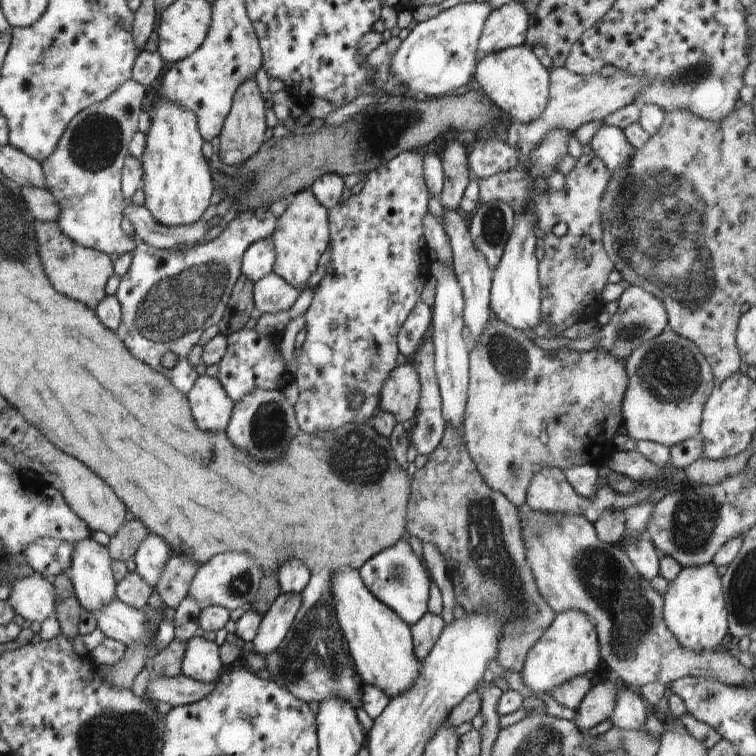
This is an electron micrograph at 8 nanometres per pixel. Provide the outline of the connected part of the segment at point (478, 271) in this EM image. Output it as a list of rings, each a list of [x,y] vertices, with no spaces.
[[[446,209],[443,220],[444,230],[447,232],[453,252],[453,270],[458,284],[463,290],[463,319],[464,324],[468,326],[468,330],[470,330],[469,345],[474,348],[474,346],[478,344],[484,327],[490,318],[491,308],[489,294],[493,271],[488,266],[486,257],[474,246],[468,230],[469,226],[462,220],[460,214],[458,214],[457,211]]]

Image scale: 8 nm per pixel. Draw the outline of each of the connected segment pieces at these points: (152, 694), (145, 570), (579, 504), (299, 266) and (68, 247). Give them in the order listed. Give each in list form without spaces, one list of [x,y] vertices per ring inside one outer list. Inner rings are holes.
[[[150,668],[146,698],[153,703],[170,703],[173,707],[189,705],[206,698],[216,686],[216,680],[200,682],[180,673],[178,676],[158,676]]]
[[[150,532],[132,557],[136,564],[135,571],[142,580],[155,588],[160,572],[172,553],[174,551],[171,546],[160,535]]]
[[[546,467],[532,477],[527,488],[526,506],[530,507],[532,510],[540,511],[541,513],[580,514],[586,521],[593,524],[606,508],[611,511],[617,511],[620,509],[626,510],[634,505],[642,504],[644,501],[648,500],[654,489],[654,483],[647,483],[646,486],[636,487],[633,493],[623,495],[622,493],[617,493],[607,485],[602,494],[584,498],[572,488],[566,475],[559,468]]]
[[[300,191],[277,218],[271,237],[276,253],[273,271],[288,284],[304,290],[311,282],[322,253],[329,247],[328,210],[310,191]]]
[[[38,221],[34,238],[40,245],[40,258],[42,258],[42,264],[46,268],[45,272],[50,282],[54,284],[54,288],[59,293],[80,301],[89,309],[94,310],[106,296],[104,286],[114,273],[110,257],[103,252],[79,245],[62,232],[62,228],[56,221]]]

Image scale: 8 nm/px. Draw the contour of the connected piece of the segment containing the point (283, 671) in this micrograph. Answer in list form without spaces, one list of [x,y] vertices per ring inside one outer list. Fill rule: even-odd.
[[[321,568],[311,574],[306,588],[301,592],[301,605],[288,634],[278,649],[264,657],[266,669],[270,679],[286,687],[304,702],[314,700],[320,703],[330,697],[349,700],[357,712],[363,731],[367,733],[372,728],[373,720],[362,708],[361,700],[358,700],[357,692],[361,683],[354,680],[356,670],[350,666],[348,655],[344,653],[345,636],[337,619],[331,576],[329,568]]]

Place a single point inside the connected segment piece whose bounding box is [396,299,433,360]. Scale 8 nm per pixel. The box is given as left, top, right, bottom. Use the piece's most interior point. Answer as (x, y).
(415, 329)

